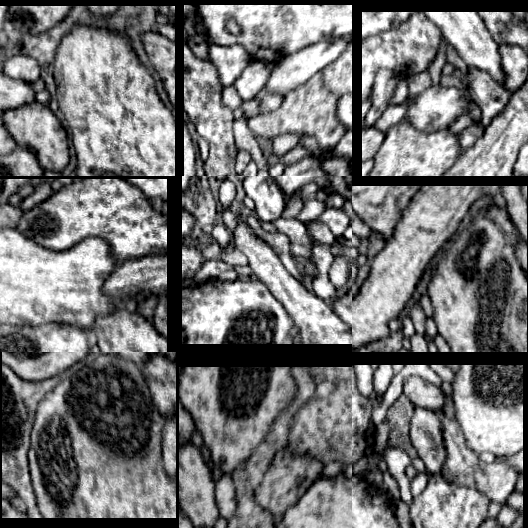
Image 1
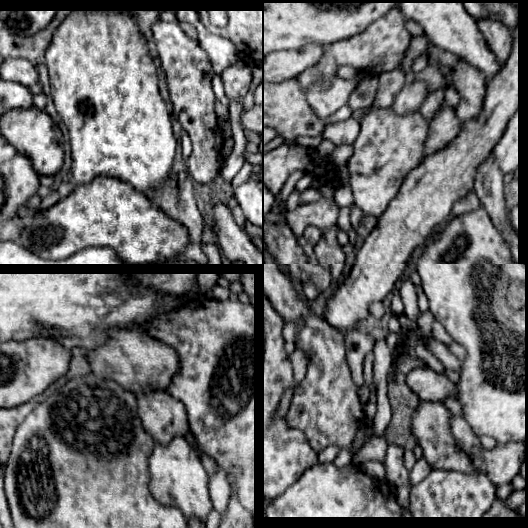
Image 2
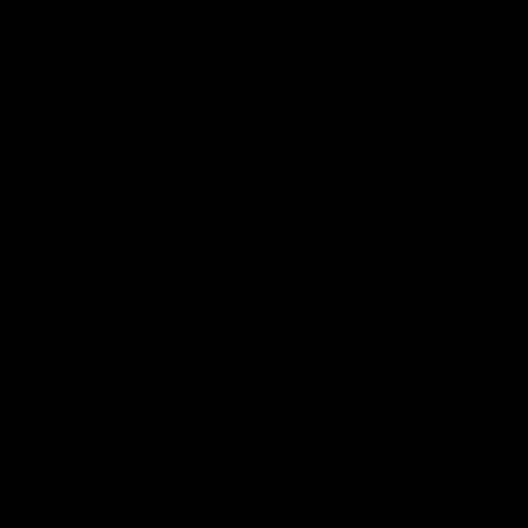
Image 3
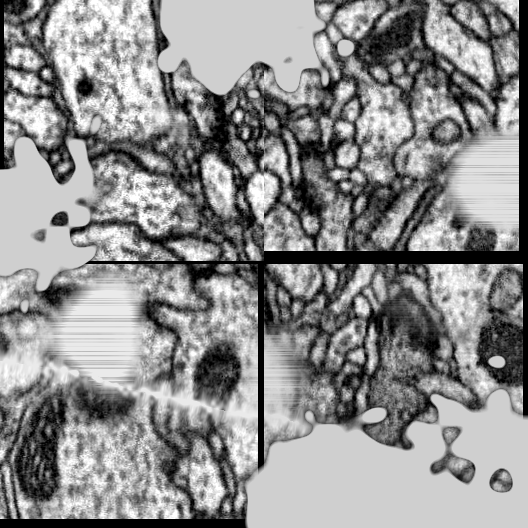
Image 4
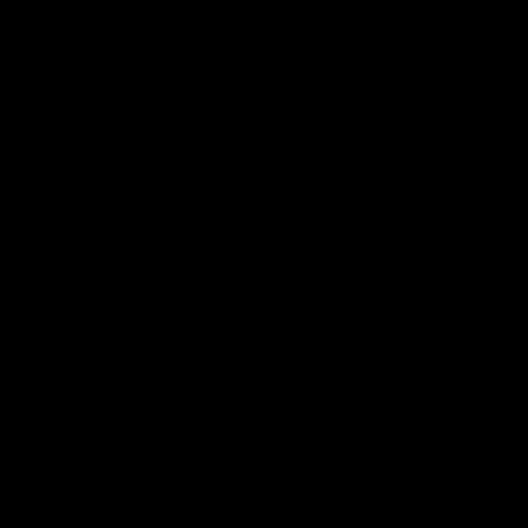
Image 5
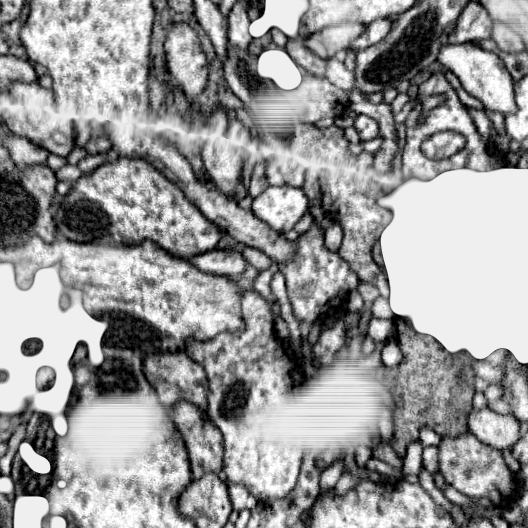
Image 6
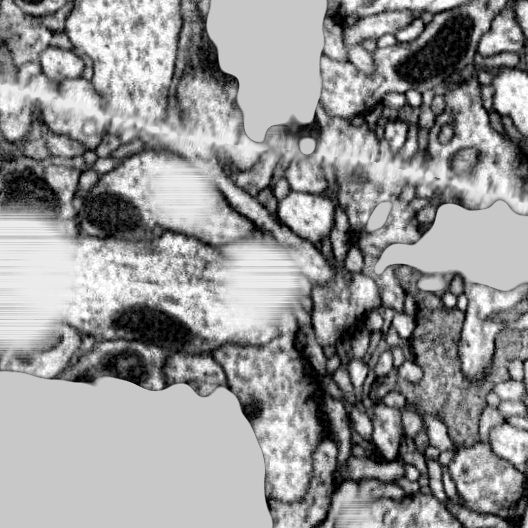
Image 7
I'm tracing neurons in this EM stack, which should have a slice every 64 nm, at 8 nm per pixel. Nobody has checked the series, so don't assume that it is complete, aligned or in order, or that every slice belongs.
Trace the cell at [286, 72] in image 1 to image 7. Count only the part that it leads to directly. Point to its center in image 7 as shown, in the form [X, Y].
[376, 27]

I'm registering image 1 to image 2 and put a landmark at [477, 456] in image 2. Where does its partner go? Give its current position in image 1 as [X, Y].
[476, 468]

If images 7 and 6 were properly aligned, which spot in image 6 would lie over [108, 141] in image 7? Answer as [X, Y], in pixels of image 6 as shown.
[79, 147]

